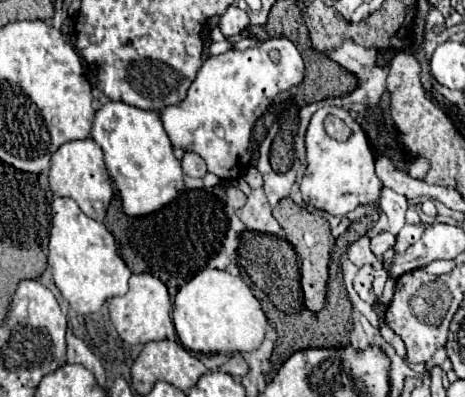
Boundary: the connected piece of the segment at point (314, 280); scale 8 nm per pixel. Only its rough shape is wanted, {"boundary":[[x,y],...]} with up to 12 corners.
{"boundary":[[273,207],[301,261],[305,307],[325,305],[335,239],[319,211]]}

